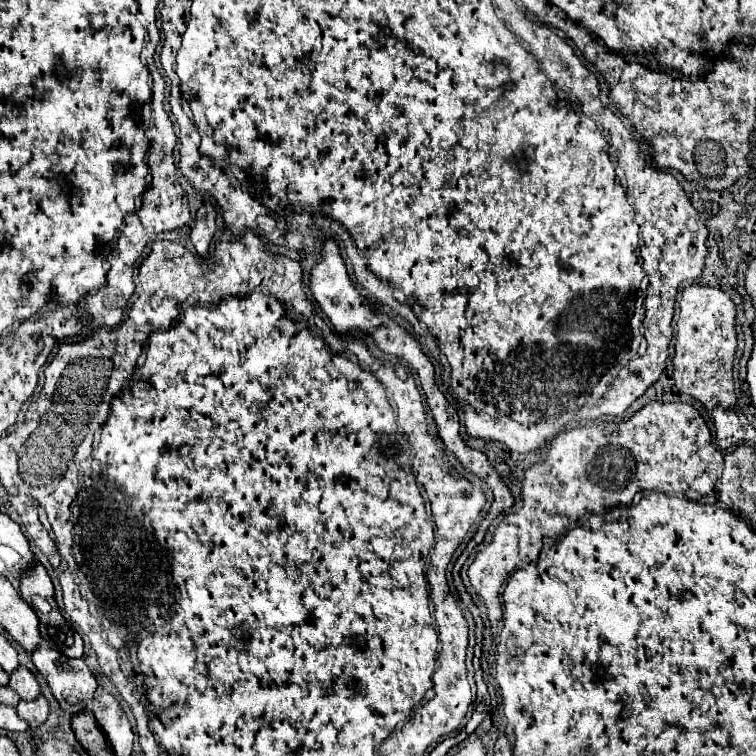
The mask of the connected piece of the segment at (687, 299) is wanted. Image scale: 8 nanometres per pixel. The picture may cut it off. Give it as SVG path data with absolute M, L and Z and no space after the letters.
M698 284L684 288L676 322L672 378L680 392L696 398L706 408L716 430L716 444L722 450L742 444L744 438L754 438L754 428L748 424L746 416L736 406L732 382L732 360L736 352L734 322L736 304L726 292Z

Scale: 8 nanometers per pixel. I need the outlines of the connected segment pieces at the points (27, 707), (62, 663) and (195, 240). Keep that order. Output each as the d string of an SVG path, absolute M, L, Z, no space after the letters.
M38 696L36 700L32 702L26 702L26 700L20 700L20 704L16 706L16 712L22 720L26 720L30 724L30 728L36 728L40 726L46 716L48 716L48 702L44 696Z
M38 646L32 652L32 664L46 678L52 696L68 714L78 714L88 708L90 696L98 688L96 678L90 674L84 660L72 660L54 652L52 648Z
M204 204L197 212L197 223L190 232L190 240L200 256L208 254L208 246L216 233L216 216L217 212L212 204Z

